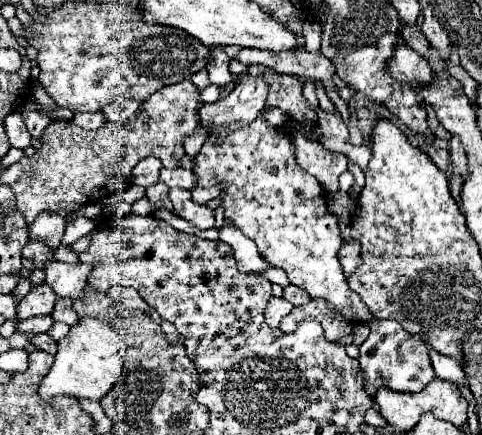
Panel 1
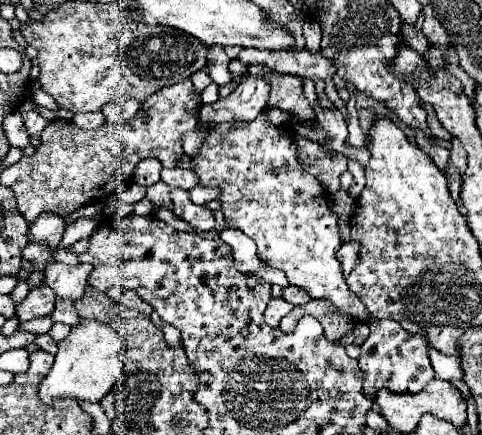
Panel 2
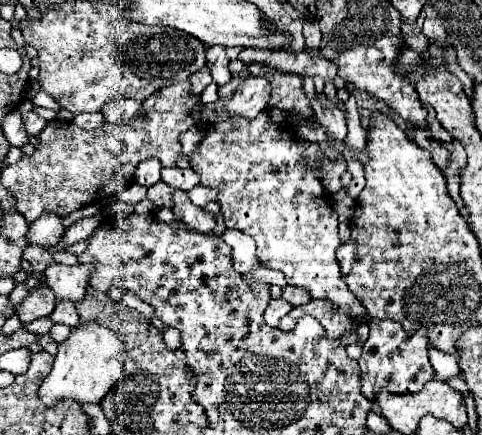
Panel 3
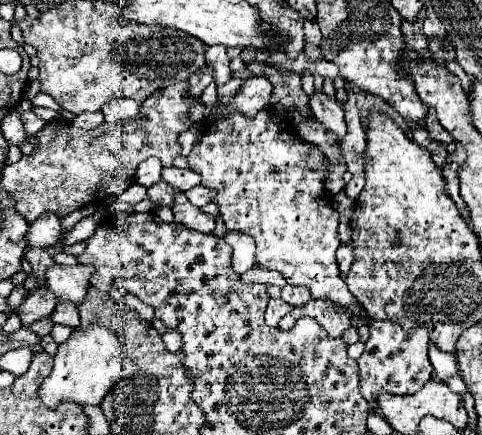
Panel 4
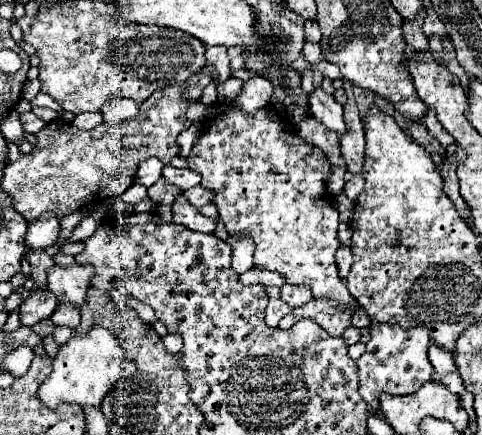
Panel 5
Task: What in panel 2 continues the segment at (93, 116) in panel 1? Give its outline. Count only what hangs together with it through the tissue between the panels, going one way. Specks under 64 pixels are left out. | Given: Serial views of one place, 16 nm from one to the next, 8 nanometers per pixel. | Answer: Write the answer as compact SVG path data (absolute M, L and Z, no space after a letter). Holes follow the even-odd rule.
M92 112L92 114L76 114L72 120L76 126L84 130L96 130L104 124L104 114L102 112Z

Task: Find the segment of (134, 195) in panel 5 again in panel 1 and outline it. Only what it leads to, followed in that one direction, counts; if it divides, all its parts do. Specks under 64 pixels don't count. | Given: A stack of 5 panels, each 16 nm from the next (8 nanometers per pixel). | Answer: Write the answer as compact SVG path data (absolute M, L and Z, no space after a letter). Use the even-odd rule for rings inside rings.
M128 186L128 188L122 192L122 198L124 198L128 204L134 204L136 200L144 198L144 192L146 192L146 188L142 188L142 186Z

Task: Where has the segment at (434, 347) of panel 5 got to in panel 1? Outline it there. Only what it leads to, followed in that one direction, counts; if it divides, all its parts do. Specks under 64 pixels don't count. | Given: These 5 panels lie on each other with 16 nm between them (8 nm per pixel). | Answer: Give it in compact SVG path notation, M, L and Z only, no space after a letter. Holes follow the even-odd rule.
M430 350L430 360L432 360L432 368L436 372L436 378L466 384L466 380L464 380L464 368L458 362L458 358L444 356L444 354L436 352L436 350Z

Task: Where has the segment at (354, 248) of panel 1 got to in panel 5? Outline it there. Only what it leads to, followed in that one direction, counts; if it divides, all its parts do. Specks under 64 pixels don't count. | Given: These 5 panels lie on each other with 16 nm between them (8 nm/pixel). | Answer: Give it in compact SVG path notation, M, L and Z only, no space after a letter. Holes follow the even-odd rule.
M338 248L336 264L338 264L340 278L344 280L348 276L348 272L350 272L350 266L352 266L352 252L350 252L350 248Z

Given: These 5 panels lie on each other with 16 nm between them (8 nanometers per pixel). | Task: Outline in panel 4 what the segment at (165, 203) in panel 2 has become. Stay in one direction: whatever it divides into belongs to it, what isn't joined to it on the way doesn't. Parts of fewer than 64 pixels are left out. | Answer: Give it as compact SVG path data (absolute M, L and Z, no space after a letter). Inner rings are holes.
M160 180L160 182L156 182L154 186L150 186L150 188L148 188L148 198L152 200L156 207L172 207L174 195L177 191L178 190L176 188L164 182L164 180Z

